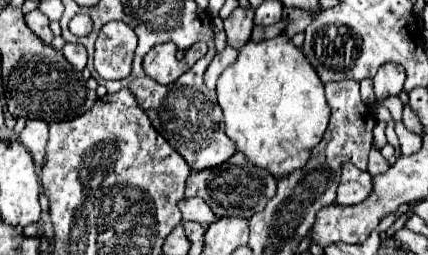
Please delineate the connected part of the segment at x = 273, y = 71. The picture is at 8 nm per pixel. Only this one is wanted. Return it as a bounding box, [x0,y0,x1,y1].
[217,33,331,177]

